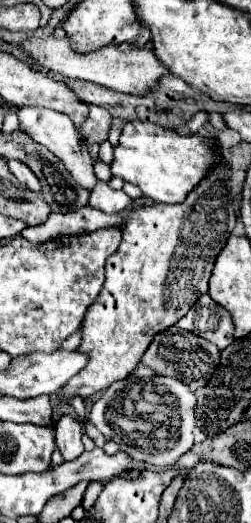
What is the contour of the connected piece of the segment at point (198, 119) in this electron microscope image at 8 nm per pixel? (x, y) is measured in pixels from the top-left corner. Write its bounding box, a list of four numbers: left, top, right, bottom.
[186,112,209,134]

